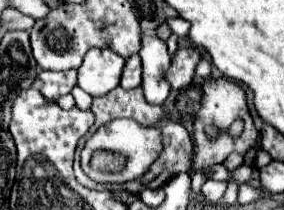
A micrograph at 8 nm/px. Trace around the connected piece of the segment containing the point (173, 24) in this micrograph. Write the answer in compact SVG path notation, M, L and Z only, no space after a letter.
M176 17L176 19L168 19L168 25L172 29L172 33L176 33L180 39L184 39L188 35L188 29L190 29L190 23L184 21L182 17Z

